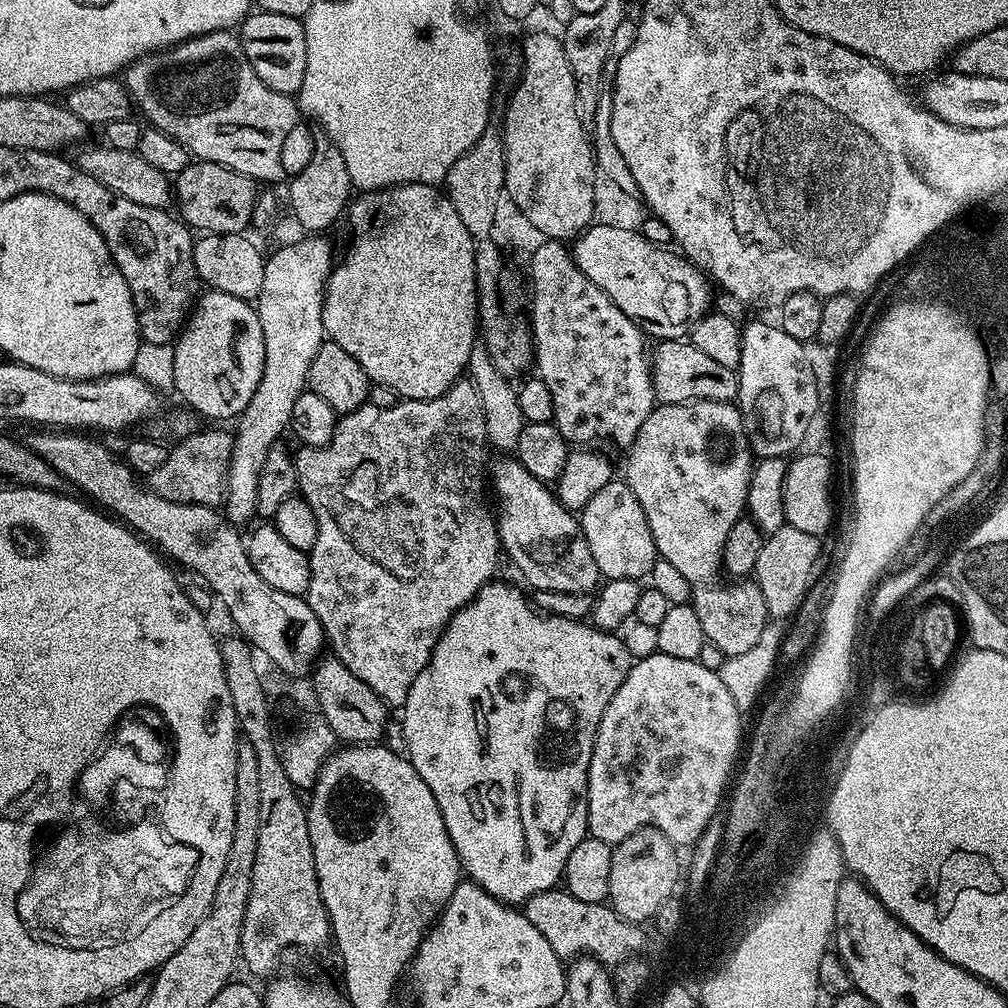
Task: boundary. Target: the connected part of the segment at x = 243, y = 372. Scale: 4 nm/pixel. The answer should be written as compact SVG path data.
M205 291L176 337L172 353L172 388L188 403L185 405L208 422L235 421L250 406L250 398L262 382L266 358L262 322L249 301L234 298L234 294Z

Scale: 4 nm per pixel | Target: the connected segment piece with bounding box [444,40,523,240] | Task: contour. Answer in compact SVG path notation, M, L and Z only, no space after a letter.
M502 41L496 44L494 56L498 67L497 84L491 96L491 108L488 115L486 130L482 137L450 168L450 174L444 181L444 188L458 211L458 216L465 223L466 230L470 231L473 239L489 239L496 205L504 192L505 152L502 125L508 101L511 97L511 88L520 79L523 68L523 47L516 41Z

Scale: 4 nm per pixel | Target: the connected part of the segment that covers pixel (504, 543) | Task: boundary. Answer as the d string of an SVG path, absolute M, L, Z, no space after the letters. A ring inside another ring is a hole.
M515 458L509 460L496 460L493 459L490 464L490 488L496 491L496 504L500 507L500 512L496 516L496 528L500 531L500 546L505 557L509 556L510 559L516 563L518 571L524 575L526 583L532 587L536 592L586 592L591 593L593 589L601 583L602 577L598 570L598 562L594 562L594 554L590 554L590 546L586 546L586 538L582 534L582 526L579 519L561 502L556 496L555 491L545 481L534 478L534 474L530 474L530 470L526 470L526 466L522 466L520 461Z

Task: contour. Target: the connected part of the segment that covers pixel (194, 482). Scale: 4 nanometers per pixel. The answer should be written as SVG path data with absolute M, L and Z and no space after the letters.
M220 426L206 427L191 432L169 447L166 462L162 462L161 468L154 470L154 474L147 476L147 487L170 502L216 506L223 501L234 436L231 431L223 432Z

